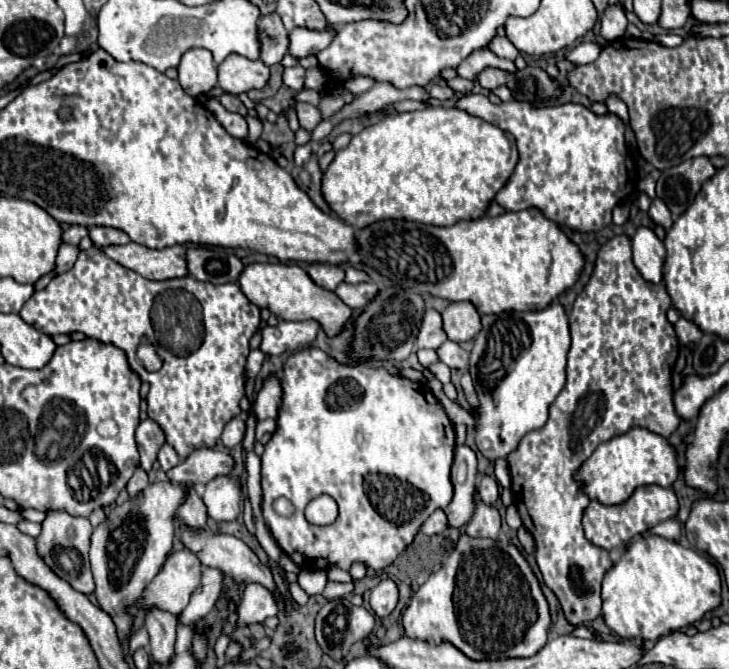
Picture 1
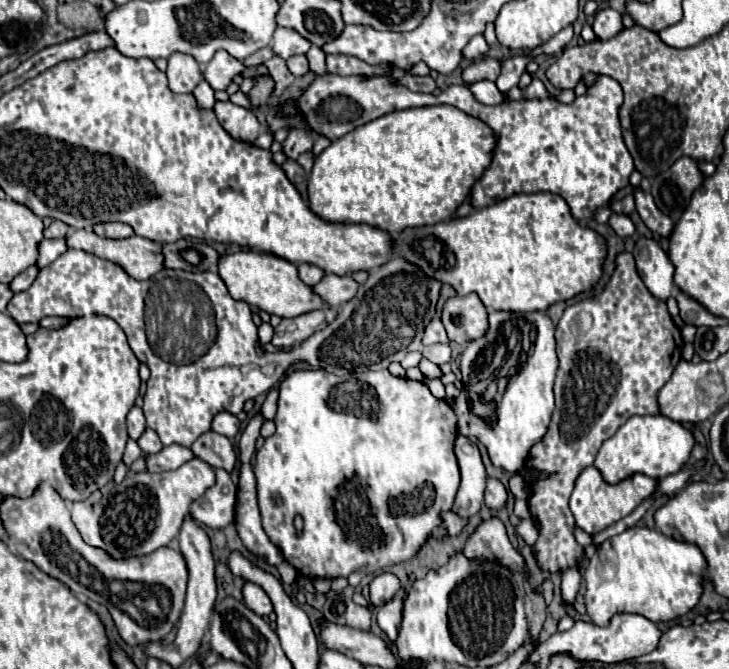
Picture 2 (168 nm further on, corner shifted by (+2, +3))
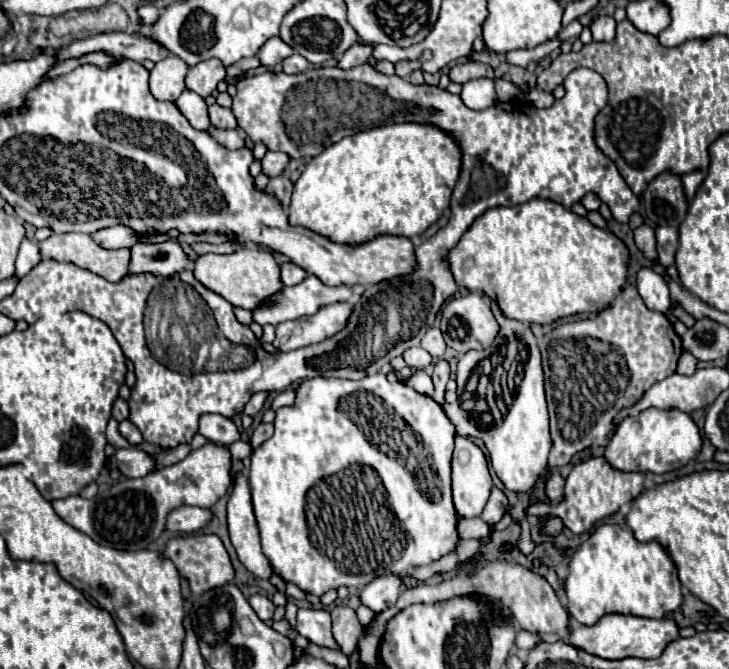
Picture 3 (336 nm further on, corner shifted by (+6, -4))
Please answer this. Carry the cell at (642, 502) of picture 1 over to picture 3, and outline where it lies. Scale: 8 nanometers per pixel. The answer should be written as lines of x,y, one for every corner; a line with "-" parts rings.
586,457
580,463
574,463
564,485
564,497
556,506
549,506
541,501
534,501
526,509
530,515
556,515
572,533
586,533
596,521
616,513
622,505
628,505
636,499
644,489
644,475
642,473
626,473
614,469
606,457

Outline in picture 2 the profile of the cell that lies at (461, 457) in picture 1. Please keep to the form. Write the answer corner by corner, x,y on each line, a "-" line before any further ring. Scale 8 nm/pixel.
466,436
456,438
456,458
460,466
460,488
452,506
452,512
456,512
462,518
474,516
482,502
484,502
484,488
486,488
486,470
478,452
478,446
472,444

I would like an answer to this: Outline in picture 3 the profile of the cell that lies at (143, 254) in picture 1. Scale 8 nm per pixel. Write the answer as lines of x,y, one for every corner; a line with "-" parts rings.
52,233
46,241
40,243
42,259
56,259
64,263
74,263
80,269
96,273
106,281
118,281
128,275
128,249
106,251
98,247
90,235
84,233

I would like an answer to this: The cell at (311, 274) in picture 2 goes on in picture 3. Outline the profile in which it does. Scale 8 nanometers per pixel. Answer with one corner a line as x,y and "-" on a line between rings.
290,261
286,263
280,263
280,281
284,285
294,285
294,283
300,283
302,279
306,277
306,271

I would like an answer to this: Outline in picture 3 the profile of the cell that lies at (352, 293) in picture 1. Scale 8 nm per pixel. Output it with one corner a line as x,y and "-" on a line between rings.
306,275
298,285
282,287
278,293
274,293
270,297
270,303
264,303
264,305
256,307
252,311
252,319
261,326
266,325
266,323
278,325
278,323
288,321
288,319
298,319
298,317
304,317
304,315
314,315
322,305
330,305
330,303
338,303
338,301
350,301
350,299
352,299
350,287
346,287
346,285
328,287
316,275

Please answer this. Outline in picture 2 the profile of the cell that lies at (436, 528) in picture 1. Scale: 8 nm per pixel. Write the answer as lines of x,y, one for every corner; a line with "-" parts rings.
442,512
442,514
440,514
440,528
446,530
450,536
460,534
460,530
462,530
464,524
466,524
466,520
460,518
460,516
454,514
454,512

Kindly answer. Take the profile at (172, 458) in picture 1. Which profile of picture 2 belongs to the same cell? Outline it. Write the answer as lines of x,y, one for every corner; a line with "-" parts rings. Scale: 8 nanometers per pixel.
146,428
146,432
140,436
138,446
140,446
146,454
158,454
158,452
164,448
164,444
162,444
160,438
158,438
158,434
156,434
154,430
150,430
150,428

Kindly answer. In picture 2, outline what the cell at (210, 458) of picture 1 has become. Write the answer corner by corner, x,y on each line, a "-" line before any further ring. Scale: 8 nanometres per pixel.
166,446
160,454
148,456
148,472
164,472
164,470
176,470
182,464
190,462
194,458
194,452
186,446

